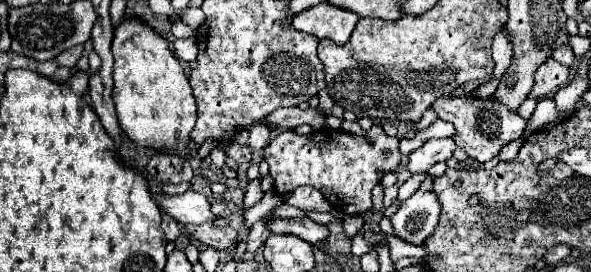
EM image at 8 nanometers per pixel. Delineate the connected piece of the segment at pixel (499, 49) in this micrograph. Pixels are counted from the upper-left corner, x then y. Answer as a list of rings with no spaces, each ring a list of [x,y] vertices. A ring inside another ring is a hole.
[[[500,30],[496,36],[494,36],[494,44],[492,44],[492,58],[496,62],[490,78],[494,80],[500,80],[502,74],[506,72],[510,60],[512,60],[512,46],[508,44],[508,34],[504,30]]]

